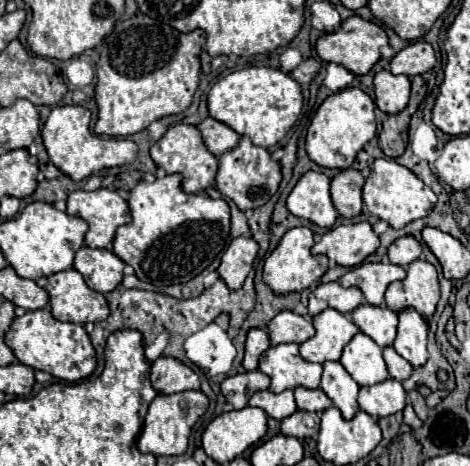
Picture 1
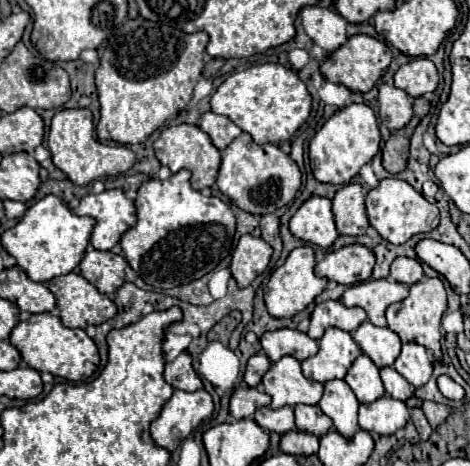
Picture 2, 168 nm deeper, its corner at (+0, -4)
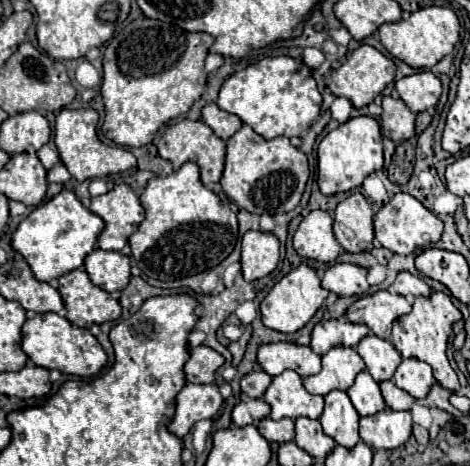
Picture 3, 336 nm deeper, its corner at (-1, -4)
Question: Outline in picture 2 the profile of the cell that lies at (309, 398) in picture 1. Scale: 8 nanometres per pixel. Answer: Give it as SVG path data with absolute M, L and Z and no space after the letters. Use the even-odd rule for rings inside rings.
M298 404L294 408L294 414L296 414L296 430L298 432L310 432L320 438L334 428L332 420L318 406Z

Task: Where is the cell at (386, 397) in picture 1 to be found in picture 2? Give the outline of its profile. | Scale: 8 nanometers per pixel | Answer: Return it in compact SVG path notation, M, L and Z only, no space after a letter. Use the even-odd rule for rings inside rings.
M382 396L376 402L360 406L360 428L378 436L392 436L404 428L410 420L410 412L404 402L390 396Z

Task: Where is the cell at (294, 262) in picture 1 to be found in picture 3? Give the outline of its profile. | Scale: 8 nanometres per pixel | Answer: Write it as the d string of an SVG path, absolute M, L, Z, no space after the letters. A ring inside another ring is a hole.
M301 262L295 270L285 274L271 288L271 292L263 298L263 302L261 302L263 324L273 330L279 330L279 332L295 332L311 320L311 316L319 310L319 306L325 302L327 296L329 296L329 292L319 284L319 276L315 274L315 270L309 264Z

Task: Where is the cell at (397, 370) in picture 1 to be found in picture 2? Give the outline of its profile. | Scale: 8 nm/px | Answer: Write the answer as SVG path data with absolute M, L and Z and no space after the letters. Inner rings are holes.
M390 366L382 368L380 376L382 376L382 382L384 382L384 388L386 388L388 396L406 402L414 394L414 386L408 384L394 368L390 368Z

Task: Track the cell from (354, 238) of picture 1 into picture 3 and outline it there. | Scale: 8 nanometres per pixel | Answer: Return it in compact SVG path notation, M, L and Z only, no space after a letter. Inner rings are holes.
M337 262L325 270L321 286L337 296L363 296L369 290L367 270L357 264Z

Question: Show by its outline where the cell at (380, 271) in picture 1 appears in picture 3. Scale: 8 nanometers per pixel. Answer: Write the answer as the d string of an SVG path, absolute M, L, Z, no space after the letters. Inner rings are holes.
M377 290L375 294L367 294L355 300L347 310L347 320L363 322L371 328L373 334L387 340L391 336L391 324L409 310L411 304L405 296L389 290Z

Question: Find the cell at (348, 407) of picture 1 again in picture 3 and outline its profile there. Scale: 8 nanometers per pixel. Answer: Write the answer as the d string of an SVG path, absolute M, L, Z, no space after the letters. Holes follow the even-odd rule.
M331 390L325 396L325 410L319 418L323 430L341 446L353 448L359 442L359 414L343 390Z

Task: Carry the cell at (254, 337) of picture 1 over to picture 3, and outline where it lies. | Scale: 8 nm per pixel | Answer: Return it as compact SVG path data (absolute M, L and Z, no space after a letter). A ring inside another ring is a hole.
M255 368L241 378L241 390L251 398L261 398L267 390L267 384L271 384L271 376L261 368Z

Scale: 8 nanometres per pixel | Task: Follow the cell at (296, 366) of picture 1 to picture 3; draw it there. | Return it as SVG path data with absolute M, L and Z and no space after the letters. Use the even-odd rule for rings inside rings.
M285 370L275 376L263 394L271 406L271 418L319 418L323 412L323 396L309 394L301 376L295 370Z

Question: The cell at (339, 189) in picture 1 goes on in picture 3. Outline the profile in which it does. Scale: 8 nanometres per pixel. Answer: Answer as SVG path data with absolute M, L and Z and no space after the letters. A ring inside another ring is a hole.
M359 192L347 196L335 208L333 232L337 242L349 252L373 248L373 204Z

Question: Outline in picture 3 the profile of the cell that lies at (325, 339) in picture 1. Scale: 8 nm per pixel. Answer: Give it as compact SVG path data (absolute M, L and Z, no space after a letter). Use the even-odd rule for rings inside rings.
M333 346L321 358L323 358L321 372L303 378L303 386L311 394L325 396L331 390L347 390L353 384L355 376L365 368L363 358L357 354L355 348Z

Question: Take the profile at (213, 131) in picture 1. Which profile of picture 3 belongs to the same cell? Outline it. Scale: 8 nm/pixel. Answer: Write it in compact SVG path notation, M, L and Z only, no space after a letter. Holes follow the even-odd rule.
M207 104L203 108L203 118L201 118L213 132L215 136L219 136L221 140L229 140L239 128L241 128L241 120L235 114L223 112L217 104Z

